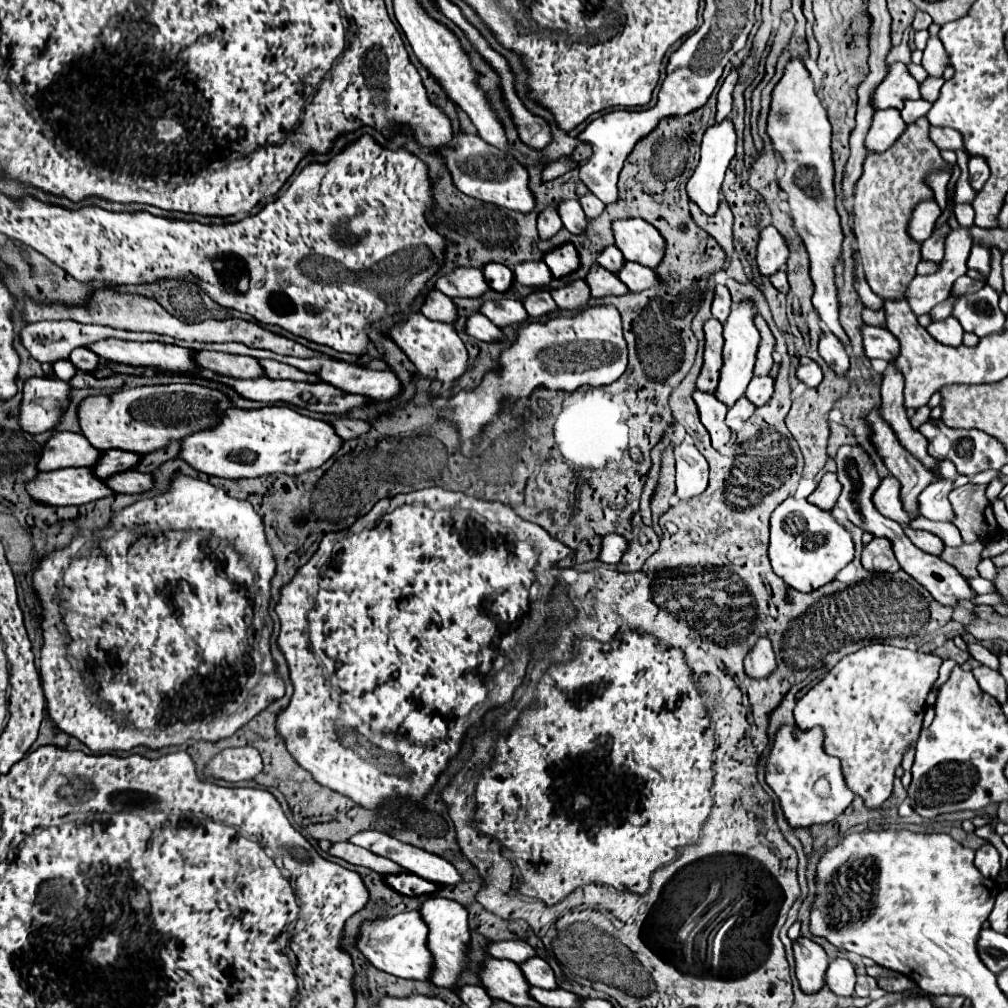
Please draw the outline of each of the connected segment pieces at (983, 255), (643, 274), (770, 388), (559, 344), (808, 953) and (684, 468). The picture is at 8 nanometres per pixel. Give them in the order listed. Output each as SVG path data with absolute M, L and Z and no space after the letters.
M974 245L968 257L968 267L980 271L982 275L988 275L990 273L990 251L986 247Z
M626 263L620 273L618 273L620 281L634 293L646 291L646 289L656 289L662 287L662 279L658 277L658 273L654 273L654 269L638 265L638 263Z
M754 377L748 385L746 397L756 405L766 405L774 393L774 377Z
M596 305L584 309L576 317L554 317L548 323L528 323L518 331L518 341L502 351L500 373L488 373L484 383L466 393L460 391L450 401L438 401L438 413L450 419L462 437L462 453L472 453L472 443L478 441L480 427L492 421L500 409L502 397L518 401L518 409L526 407L526 397L538 385L548 389L574 391L582 385L610 385L622 377L628 365L628 349L622 335L620 313L614 305Z
M798 937L794 941L794 957L796 957L796 977L800 981L802 991L814 993L822 987L824 975L828 969L826 951L810 937Z
M680 443L674 447L676 457L676 495L680 501L690 501L702 495L708 487L708 461L694 447Z

